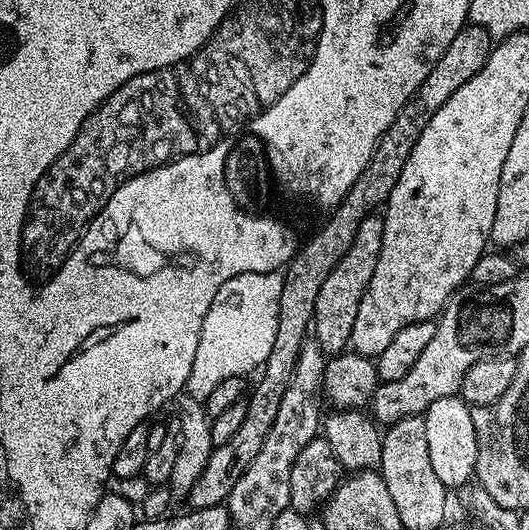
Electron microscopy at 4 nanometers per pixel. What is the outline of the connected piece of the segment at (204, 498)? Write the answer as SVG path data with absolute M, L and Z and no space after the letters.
M467 25L460 29L460 33L456 33L456 37L452 37L452 45L448 45L442 59L436 61L430 75L424 77L418 92L402 106L396 121L392 121L392 125L383 133L364 173L356 177L342 202L333 208L334 216L307 243L305 240L297 256L290 260L282 280L276 341L272 345L272 353L268 353L264 370L257 376L258 384L255 387L253 384L249 392L244 425L236 429L236 434L231 439L215 446L214 452L208 457L204 473L200 475L200 481L192 485L188 502L193 510L199 511L217 503L225 504L232 489L236 489L236 481L240 481L248 465L256 461L256 453L260 453L268 437L268 429L272 429L272 421L276 421L276 413L280 413L280 401L284 401L284 393L288 393L300 349L308 341L308 332L314 321L316 297L320 297L320 285L328 281L328 273L332 273L340 257L348 253L356 237L356 229L360 229L361 219L375 214L386 204L392 189L396 189L396 181L400 181L400 173L404 173L404 165L408 165L408 157L412 157L412 149L416 141L420 141L420 133L424 133L430 118L441 109L444 101L448 101L448 97L452 97L452 93L456 93L456 89L460 89L460 85L464 85L469 79L476 77L480 69L484 69L491 50L492 38L482 27Z

